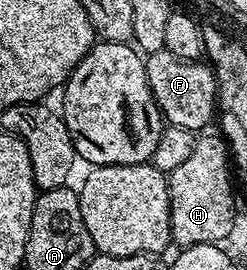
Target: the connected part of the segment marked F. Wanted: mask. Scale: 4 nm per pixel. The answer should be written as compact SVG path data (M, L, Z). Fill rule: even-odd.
M168 49L154 51L144 57L146 67L146 79L150 83L150 91L158 103L160 113L164 116L165 122L169 125L186 127L193 131L204 131L208 124L213 124L218 113L218 90L216 87L216 75L212 72L212 66L203 60L183 61L178 59L178 55L170 55Z

